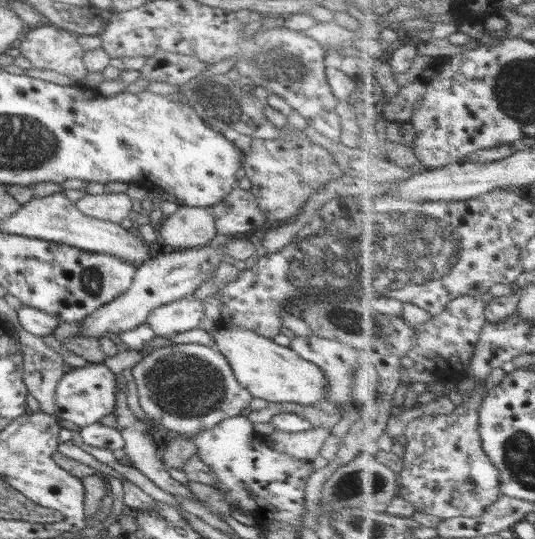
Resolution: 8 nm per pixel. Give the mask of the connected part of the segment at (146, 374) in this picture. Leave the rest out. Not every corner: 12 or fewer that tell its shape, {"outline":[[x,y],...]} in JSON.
{"outline":[[186,343],[131,367],[143,413],[189,439],[252,396],[225,356]]}

